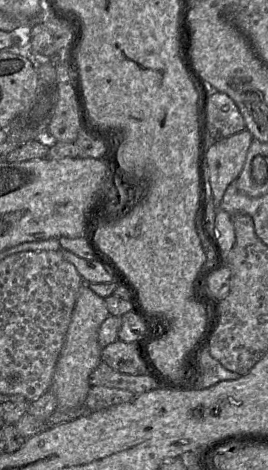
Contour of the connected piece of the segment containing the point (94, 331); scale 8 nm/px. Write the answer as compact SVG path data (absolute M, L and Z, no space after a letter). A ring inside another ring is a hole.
M83 283L76 297L65 342L49 389L56 396L57 409L75 408L85 403L91 387L89 377L102 362L102 347L98 340L99 328L109 315L105 299L95 294L87 283Z

